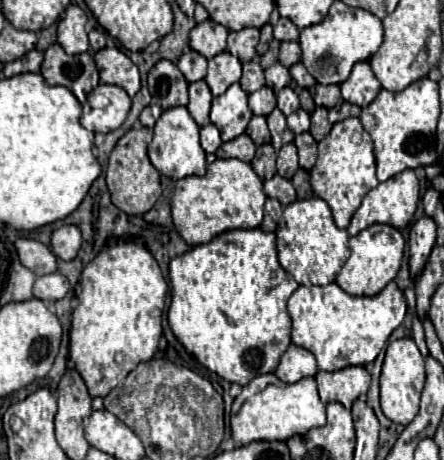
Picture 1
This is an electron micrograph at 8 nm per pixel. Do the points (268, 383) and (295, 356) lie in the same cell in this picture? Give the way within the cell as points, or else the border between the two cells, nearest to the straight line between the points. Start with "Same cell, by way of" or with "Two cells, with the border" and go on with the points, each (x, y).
Two cells, with the border (275, 373), (279, 380), (282, 380), (287, 384), (298, 382), (299, 380), (302, 380), (306, 377), (315, 377)

